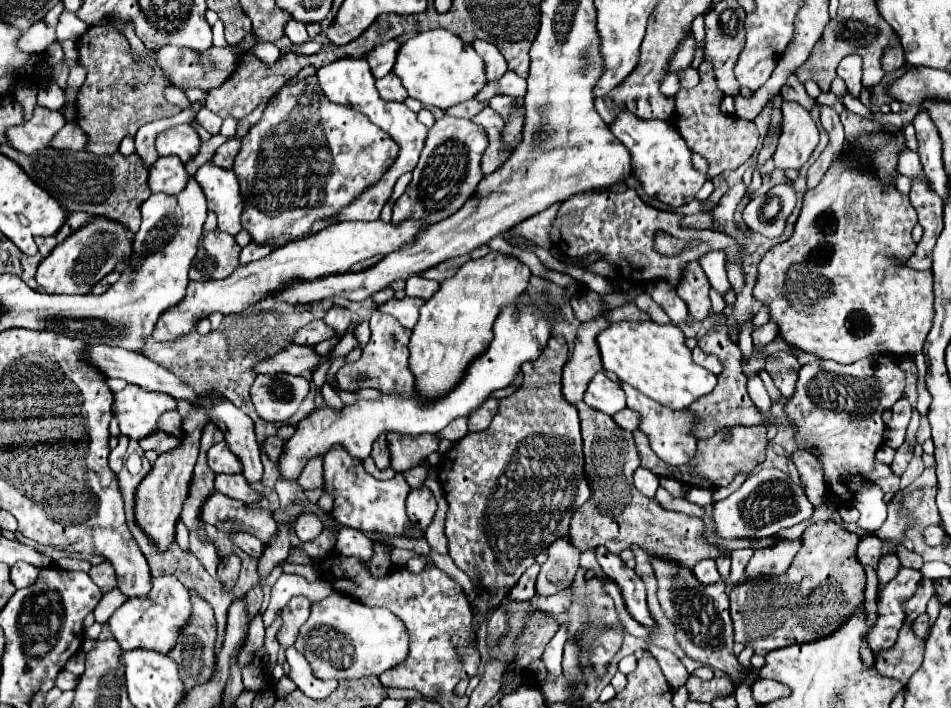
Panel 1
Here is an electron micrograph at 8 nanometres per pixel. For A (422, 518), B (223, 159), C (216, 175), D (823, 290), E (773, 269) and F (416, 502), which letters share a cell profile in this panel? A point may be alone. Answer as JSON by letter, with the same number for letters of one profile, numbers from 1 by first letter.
{"A":1,"B":2,"C":3,"D":4,"E":4,"F":1}

